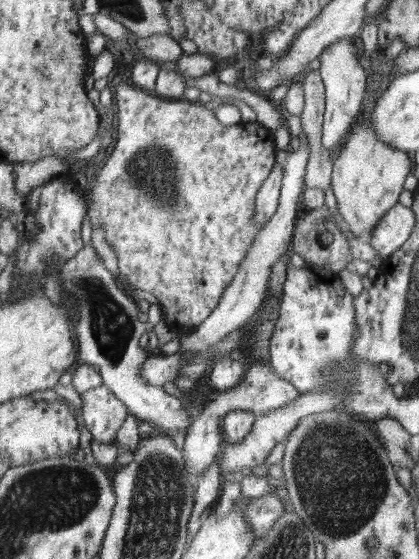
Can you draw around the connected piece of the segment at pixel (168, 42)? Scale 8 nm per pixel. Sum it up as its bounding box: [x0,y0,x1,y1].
[137,34,185,63]

